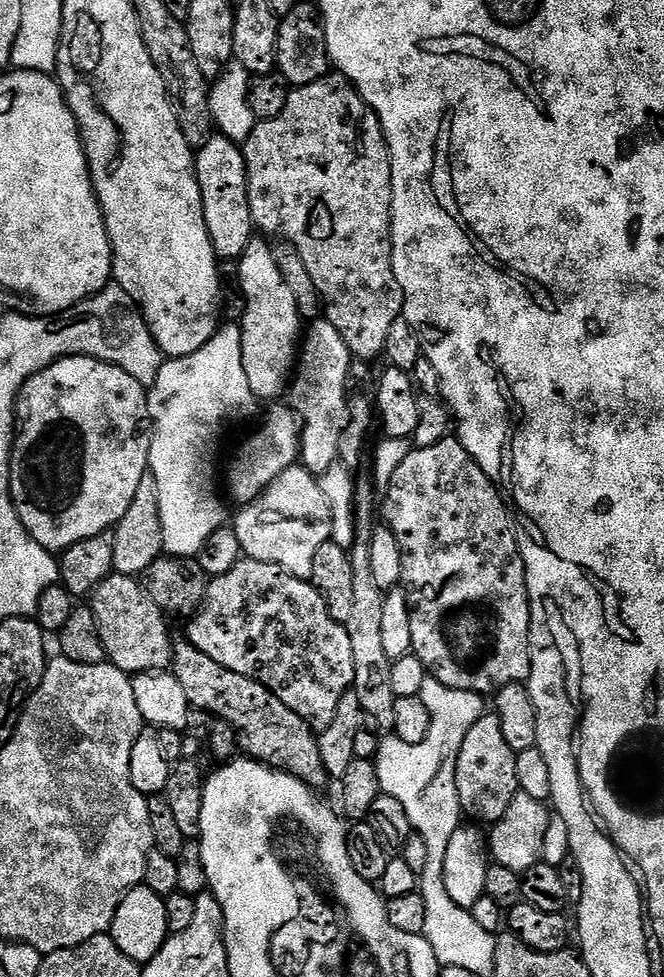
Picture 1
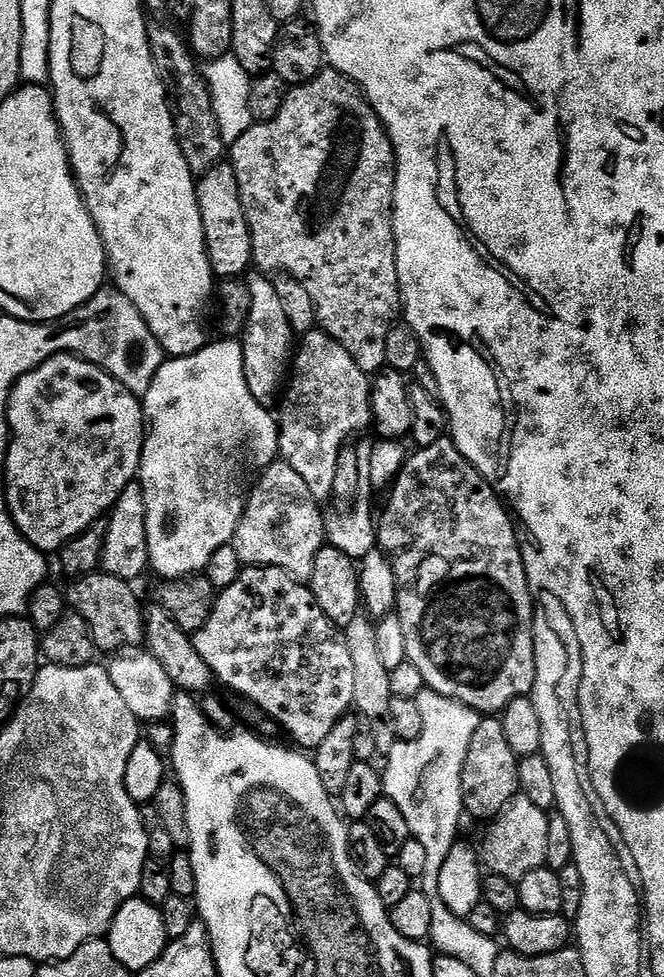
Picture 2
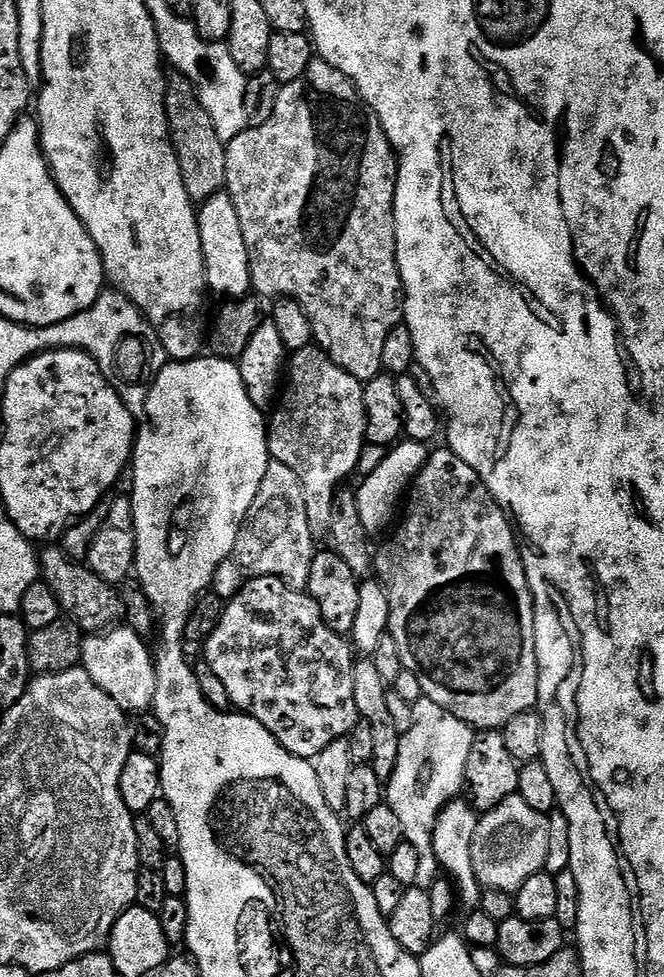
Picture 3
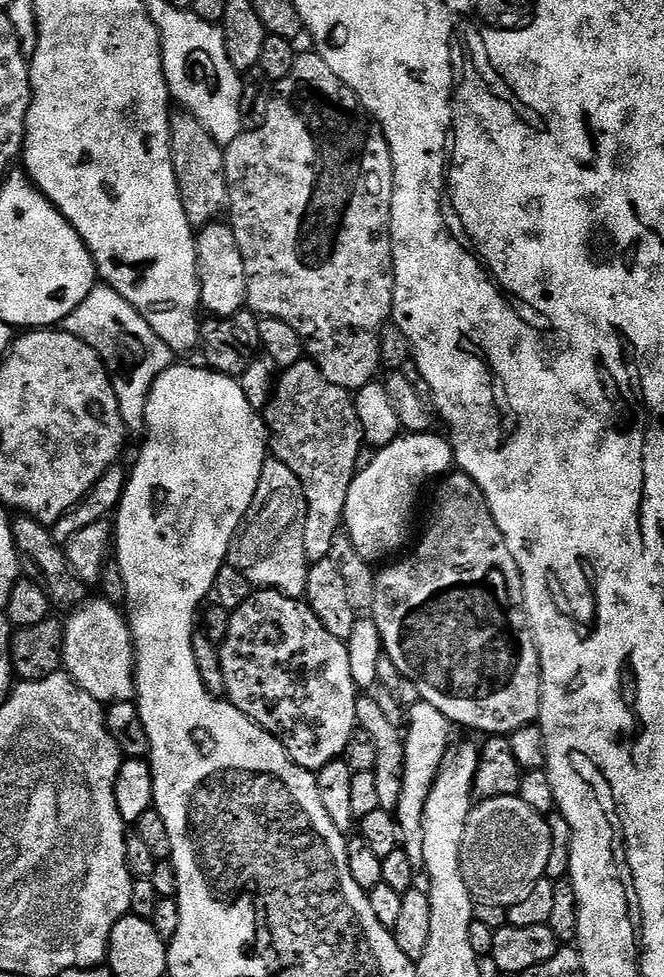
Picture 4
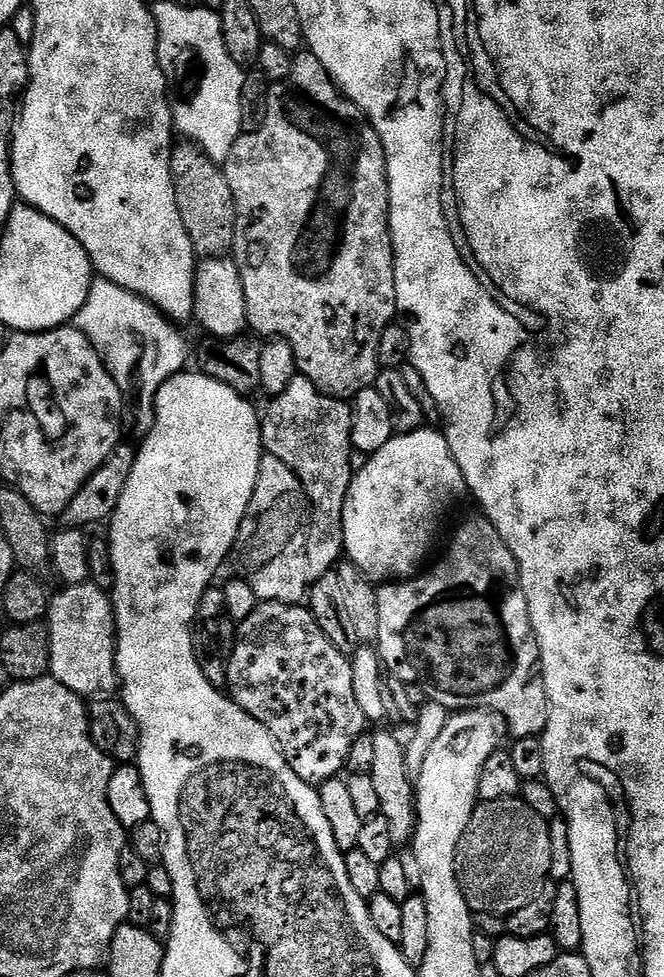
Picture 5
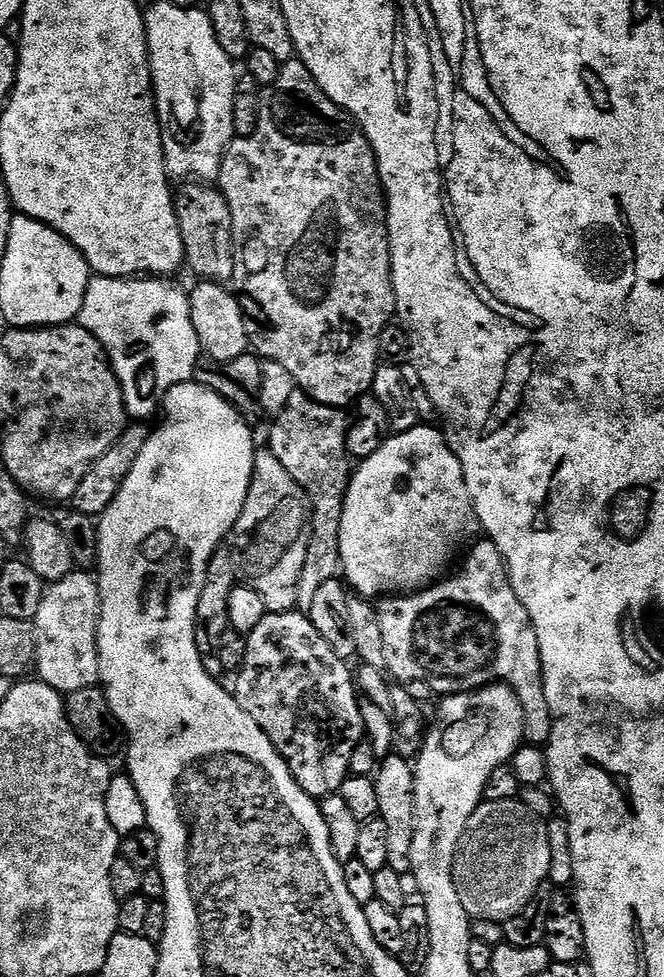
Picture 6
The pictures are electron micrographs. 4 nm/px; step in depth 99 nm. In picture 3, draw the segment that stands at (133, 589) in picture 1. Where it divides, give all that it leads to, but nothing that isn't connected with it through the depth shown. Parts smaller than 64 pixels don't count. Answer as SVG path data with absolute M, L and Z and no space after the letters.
M48 546L39 553L43 583L50 586L63 613L75 620L85 633L95 634L119 625L125 619L124 601L119 591L88 569L87 565L67 558L63 549Z

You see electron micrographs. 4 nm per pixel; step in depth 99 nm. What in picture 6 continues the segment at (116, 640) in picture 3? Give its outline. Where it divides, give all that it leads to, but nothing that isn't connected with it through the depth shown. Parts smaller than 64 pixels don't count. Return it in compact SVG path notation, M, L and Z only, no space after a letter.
M74 570L57 584L51 585L38 606L35 618L38 658L35 671L39 679L62 694L95 688L100 684L100 659L98 658L98 624L100 622L100 586L95 575L84 570Z

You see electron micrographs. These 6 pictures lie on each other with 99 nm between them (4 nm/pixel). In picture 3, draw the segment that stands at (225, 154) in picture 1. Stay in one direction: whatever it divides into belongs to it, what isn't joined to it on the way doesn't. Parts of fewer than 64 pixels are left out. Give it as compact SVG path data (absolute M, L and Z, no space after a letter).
M227 191L219 192L203 201L196 213L198 234L202 238L202 254L204 255L204 278L209 289L212 288L220 298L244 298L252 292L250 278L250 254L246 254L246 238L242 238L242 222L238 222L238 210L234 210L234 202Z

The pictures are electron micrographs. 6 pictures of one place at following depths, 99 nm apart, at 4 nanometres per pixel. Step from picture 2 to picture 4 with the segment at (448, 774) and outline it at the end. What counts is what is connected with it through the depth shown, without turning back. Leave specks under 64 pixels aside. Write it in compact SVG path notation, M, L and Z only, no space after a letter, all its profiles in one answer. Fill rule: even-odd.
M420 706L415 709L414 713L416 713L416 728L420 731L421 736L420 744L424 748L415 748L416 740L410 734L404 736L402 798L398 798L398 806L394 815L396 821L400 823L403 847L413 854L419 854L422 850L422 838L424 837L426 800L430 798L430 790L434 786L436 775L440 773L440 767L444 765L444 757L450 751L450 745L453 743L452 731L454 731L454 728L447 718L433 708ZM435 740L436 748L428 748Z

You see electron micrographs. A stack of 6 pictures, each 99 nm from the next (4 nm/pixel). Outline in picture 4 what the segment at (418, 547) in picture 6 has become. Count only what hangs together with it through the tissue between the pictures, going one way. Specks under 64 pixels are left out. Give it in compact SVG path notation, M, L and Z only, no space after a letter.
M432 432L401 434L397 440L390 442L390 446L379 449L373 455L376 457L368 465L365 463L352 477L352 485L346 494L343 527L358 554L369 562L387 561L391 552L401 551L399 548L408 540L412 511L416 508L416 499L424 483L443 478L453 471L451 443L443 435L436 435Z

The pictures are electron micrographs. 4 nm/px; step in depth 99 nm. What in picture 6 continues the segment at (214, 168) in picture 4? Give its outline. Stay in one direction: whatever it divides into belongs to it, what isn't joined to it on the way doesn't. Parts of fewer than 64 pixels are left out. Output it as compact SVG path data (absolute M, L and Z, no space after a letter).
M184 182L174 192L176 217L182 230L184 263L201 281L231 281L234 274L234 242L230 206L223 192L212 182Z

